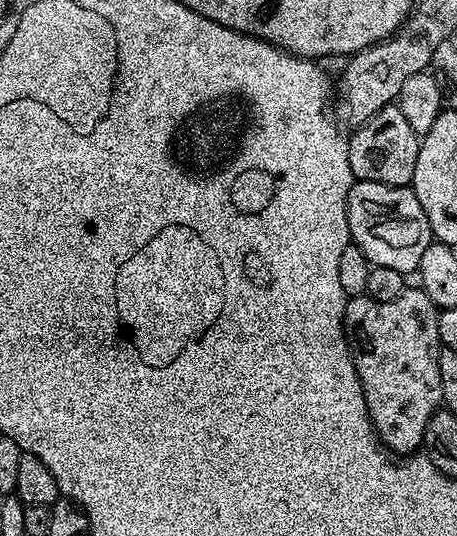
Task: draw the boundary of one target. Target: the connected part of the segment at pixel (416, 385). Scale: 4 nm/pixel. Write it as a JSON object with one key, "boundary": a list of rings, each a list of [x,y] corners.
{"boundary":[[[407,286],[400,298],[392,302],[376,302],[368,295],[352,296],[346,301],[346,339],[352,349],[356,374],[362,383],[374,433],[394,454],[414,454],[423,447],[426,427],[432,414],[439,411],[440,370],[436,349],[438,342],[438,313],[428,294],[418,286]]]}

